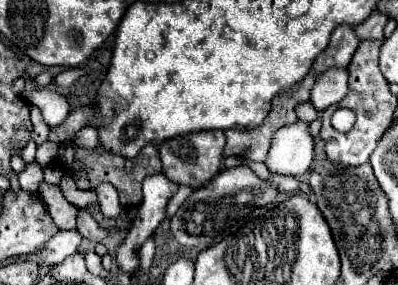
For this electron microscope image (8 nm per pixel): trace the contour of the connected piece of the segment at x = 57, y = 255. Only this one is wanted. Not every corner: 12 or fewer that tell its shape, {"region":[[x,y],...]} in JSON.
{"region":[[61,230],[41,250],[45,264],[57,266],[79,252],[85,236]]}

